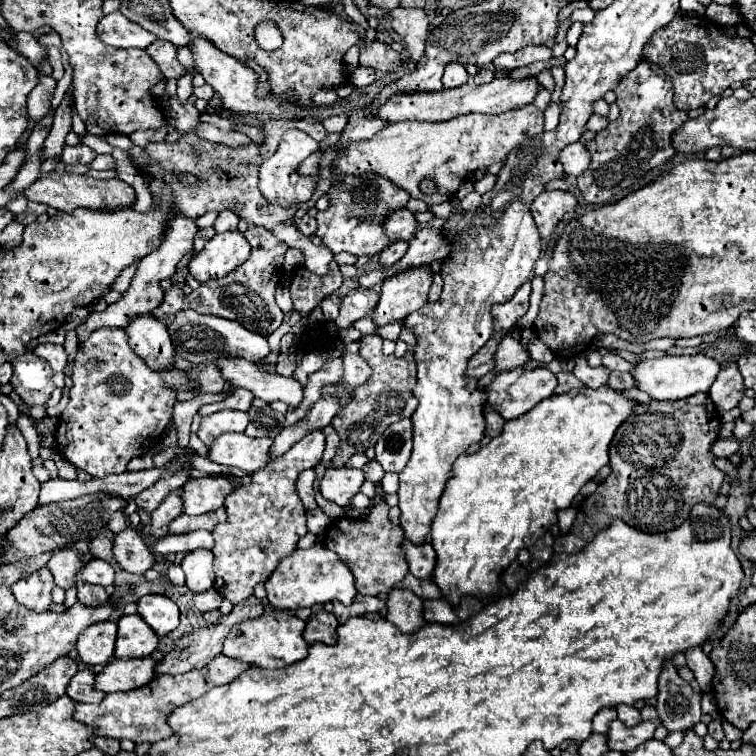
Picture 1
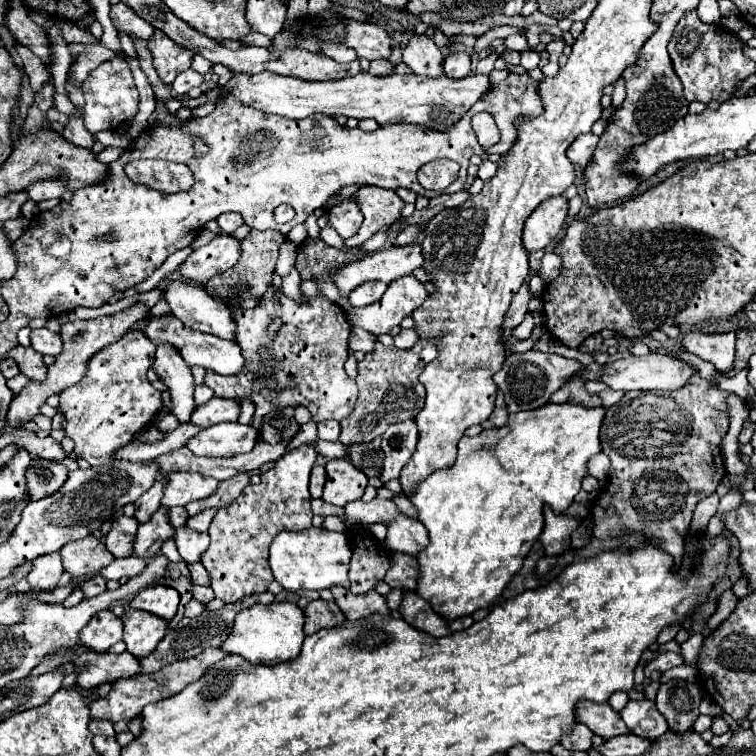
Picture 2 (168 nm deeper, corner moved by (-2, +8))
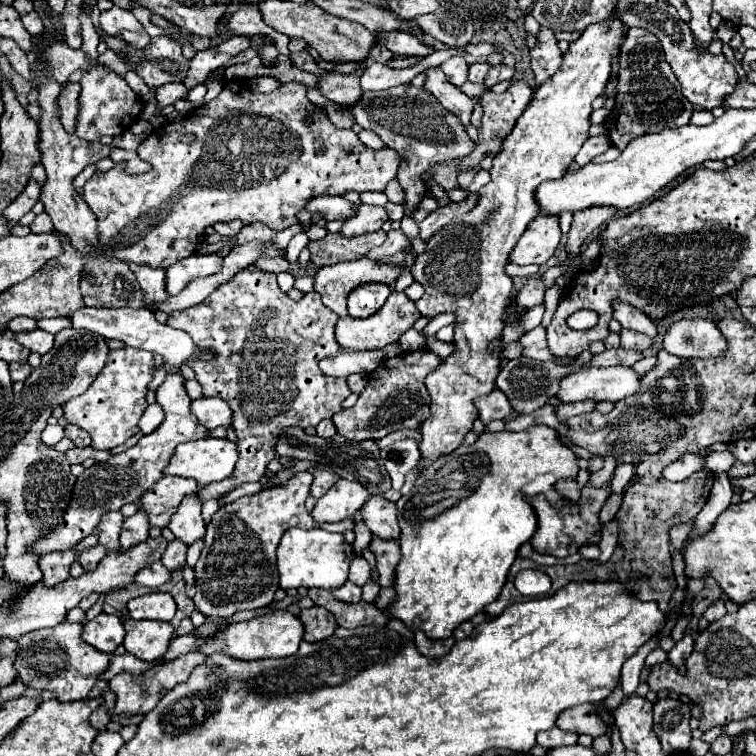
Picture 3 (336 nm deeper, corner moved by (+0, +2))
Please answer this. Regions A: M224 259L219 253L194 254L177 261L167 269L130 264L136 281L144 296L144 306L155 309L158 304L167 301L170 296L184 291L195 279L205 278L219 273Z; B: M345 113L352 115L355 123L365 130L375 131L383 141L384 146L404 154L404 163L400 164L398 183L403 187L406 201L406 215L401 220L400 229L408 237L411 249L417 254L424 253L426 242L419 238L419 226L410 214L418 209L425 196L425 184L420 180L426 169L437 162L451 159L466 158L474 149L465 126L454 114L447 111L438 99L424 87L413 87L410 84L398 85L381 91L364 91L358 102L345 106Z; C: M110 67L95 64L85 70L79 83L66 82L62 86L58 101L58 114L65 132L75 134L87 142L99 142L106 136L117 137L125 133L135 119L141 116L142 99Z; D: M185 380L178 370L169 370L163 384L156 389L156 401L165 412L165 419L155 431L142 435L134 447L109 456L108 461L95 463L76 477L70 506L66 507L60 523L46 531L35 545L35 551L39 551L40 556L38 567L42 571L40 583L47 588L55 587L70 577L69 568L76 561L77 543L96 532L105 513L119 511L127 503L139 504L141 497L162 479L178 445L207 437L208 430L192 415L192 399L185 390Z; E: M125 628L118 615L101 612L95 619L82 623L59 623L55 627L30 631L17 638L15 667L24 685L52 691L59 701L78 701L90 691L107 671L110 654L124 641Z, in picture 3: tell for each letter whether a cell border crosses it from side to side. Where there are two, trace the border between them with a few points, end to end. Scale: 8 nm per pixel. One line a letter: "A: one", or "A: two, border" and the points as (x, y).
A: two, border (164, 269), (166, 293), (169, 296)
B: one
C: two, border (79, 83), (80, 91), (78, 96), (78, 112), (75, 119), (75, 133)
D: two, border (74, 550), (70, 548), (68, 550), (47, 552), (40, 556)
E: two, border (84, 625), (80, 634), (82, 639), (96, 649), (109, 654)

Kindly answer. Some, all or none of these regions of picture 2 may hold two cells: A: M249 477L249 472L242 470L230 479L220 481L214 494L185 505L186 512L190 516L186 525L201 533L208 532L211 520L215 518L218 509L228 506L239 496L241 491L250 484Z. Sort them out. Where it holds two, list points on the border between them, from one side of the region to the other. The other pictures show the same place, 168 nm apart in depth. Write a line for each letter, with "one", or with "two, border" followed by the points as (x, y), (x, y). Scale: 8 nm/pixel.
A: two, border (217, 510), (214, 507), (205, 508), (190, 516)

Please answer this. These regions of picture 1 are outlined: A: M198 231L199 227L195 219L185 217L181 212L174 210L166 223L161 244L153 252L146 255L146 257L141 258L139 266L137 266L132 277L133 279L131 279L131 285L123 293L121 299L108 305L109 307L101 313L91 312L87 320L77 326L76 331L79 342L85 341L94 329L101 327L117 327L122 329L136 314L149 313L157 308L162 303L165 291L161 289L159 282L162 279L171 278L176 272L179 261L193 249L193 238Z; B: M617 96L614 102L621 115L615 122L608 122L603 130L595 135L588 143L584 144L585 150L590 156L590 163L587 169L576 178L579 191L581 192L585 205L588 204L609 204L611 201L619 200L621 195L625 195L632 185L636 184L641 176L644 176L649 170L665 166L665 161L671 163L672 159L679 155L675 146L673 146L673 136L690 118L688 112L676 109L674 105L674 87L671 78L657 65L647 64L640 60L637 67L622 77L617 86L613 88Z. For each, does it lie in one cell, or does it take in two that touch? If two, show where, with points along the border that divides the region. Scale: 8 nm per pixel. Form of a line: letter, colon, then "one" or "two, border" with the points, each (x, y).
A: one
B: one

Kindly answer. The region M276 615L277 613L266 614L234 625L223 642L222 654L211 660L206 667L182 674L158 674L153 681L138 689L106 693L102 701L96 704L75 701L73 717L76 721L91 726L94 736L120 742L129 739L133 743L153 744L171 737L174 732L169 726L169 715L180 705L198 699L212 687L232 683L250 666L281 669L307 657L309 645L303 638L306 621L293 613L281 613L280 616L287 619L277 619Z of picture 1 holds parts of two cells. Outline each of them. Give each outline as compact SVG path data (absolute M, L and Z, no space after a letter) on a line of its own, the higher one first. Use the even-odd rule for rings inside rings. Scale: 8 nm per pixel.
M281 613L287 619L277 619L276 615L266 614L234 625L223 642L222 655L263 669L281 669L307 657L309 645L303 638L306 621L293 613Z
M220 654L202 669L193 669L193 671L175 675L158 674L153 681L138 689L106 693L102 701L96 704L75 701L73 717L76 721L91 726L94 736L112 738L120 742L123 739L129 739L133 743L153 744L173 735L173 728L168 722L173 710L198 699L212 687L232 683L232 680L237 679L249 668L250 664L231 660Z

